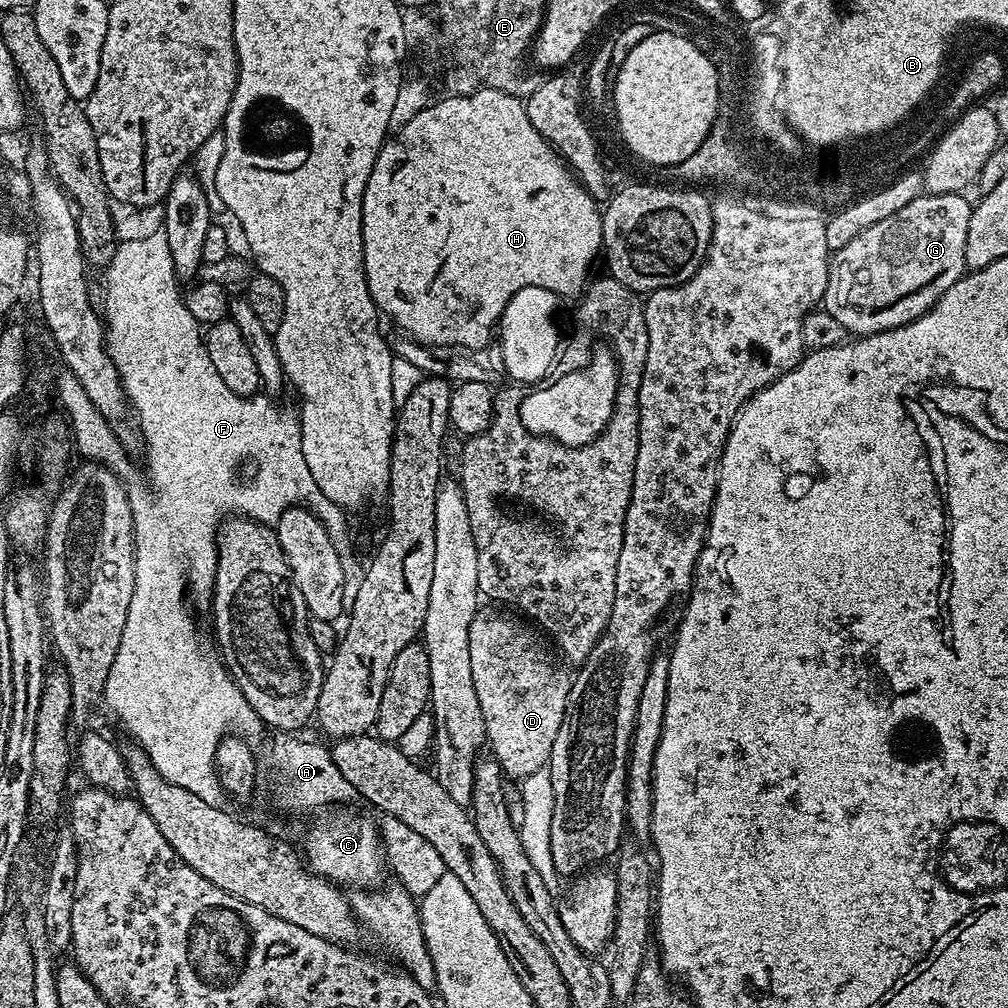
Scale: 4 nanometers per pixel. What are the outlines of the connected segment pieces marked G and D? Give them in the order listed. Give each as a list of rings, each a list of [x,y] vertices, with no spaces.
[[[958,192],[918,195],[902,210],[894,210],[888,218],[862,230],[858,238],[850,238],[846,246],[835,249],[828,265],[822,308],[856,338],[901,328],[929,312],[966,272],[966,230],[973,210],[966,197]]]
[[[480,610],[469,628],[471,673],[478,705],[485,720],[487,743],[490,746],[492,744],[491,755],[501,764],[503,775],[508,778],[525,778],[544,768],[543,764],[547,762],[548,755],[556,744],[556,735],[564,724],[564,711],[567,708],[569,711],[570,708],[568,695],[572,692],[572,684],[574,692],[573,677],[572,680],[568,677],[569,669],[558,659],[553,645],[531,623],[520,620],[515,620],[504,612]]]

